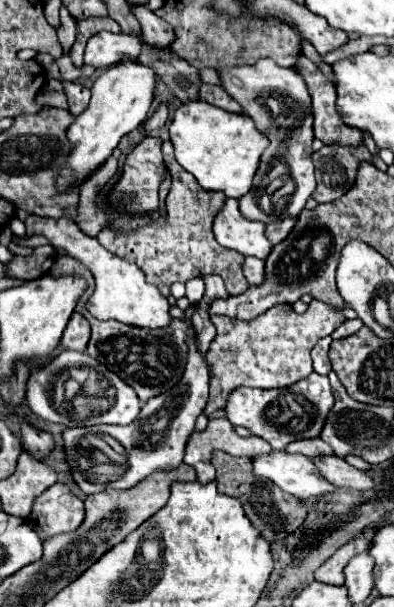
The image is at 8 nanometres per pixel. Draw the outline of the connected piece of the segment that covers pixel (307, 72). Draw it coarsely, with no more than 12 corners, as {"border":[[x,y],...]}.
{"border":[[303,54],[297,60],[313,98],[315,138],[361,146],[363,134],[343,124],[335,86]]}

